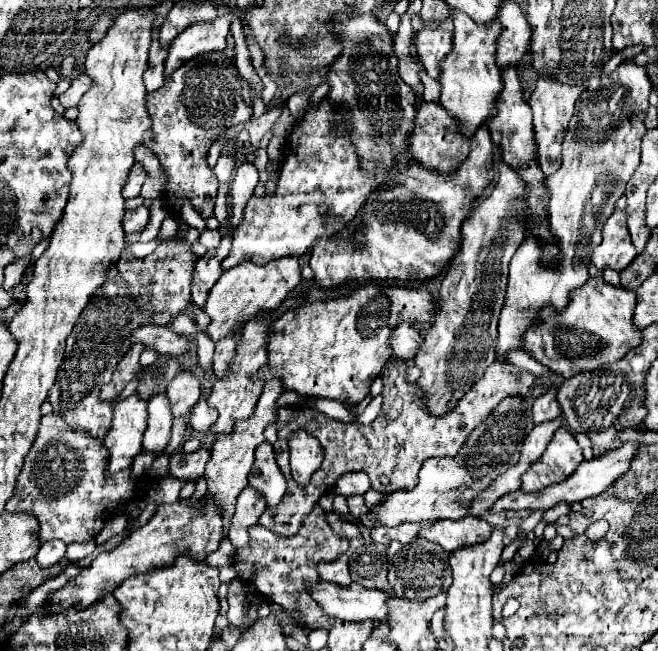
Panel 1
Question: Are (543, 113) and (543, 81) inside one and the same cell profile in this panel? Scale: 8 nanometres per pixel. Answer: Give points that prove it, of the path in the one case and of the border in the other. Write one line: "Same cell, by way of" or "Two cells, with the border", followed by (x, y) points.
Same cell, by way of (548, 99)

